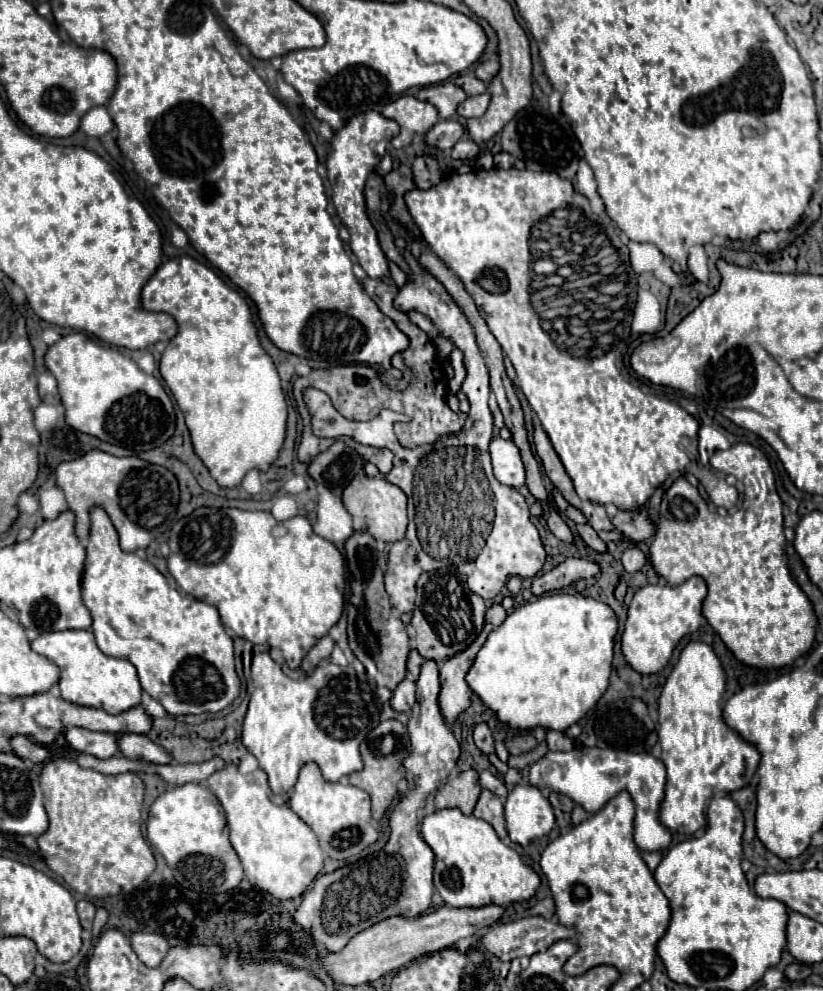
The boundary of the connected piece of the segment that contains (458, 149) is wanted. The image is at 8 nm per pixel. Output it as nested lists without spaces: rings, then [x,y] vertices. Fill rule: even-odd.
[[[459,140],[455,146],[453,146],[453,158],[475,158],[479,154],[479,146],[473,142],[473,140]]]

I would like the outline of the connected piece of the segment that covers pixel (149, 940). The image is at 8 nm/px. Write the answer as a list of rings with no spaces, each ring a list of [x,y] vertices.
[[[135,932],[131,936],[131,944],[135,954],[145,962],[145,966],[153,968],[159,966],[165,960],[165,954],[169,950],[169,944],[163,936],[159,934],[145,934],[145,932]]]

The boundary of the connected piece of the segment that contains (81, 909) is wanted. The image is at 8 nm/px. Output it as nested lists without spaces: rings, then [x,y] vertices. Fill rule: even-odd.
[[[79,900],[79,902],[77,902],[77,912],[79,912],[81,926],[83,926],[85,930],[91,930],[93,916],[95,916],[95,904],[89,902],[89,900]]]

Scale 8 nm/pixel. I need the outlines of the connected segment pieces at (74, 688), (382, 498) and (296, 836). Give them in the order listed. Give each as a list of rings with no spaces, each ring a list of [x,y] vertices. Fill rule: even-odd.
[[[63,630],[63,632],[45,632],[31,642],[31,648],[61,666],[61,698],[87,708],[101,708],[109,714],[125,712],[141,704],[141,686],[137,670],[131,662],[123,658],[105,656],[97,644],[91,630]]]
[[[357,474],[353,482],[343,490],[343,504],[347,512],[353,516],[355,530],[367,530],[375,540],[381,542],[397,542],[405,536],[407,530],[407,496],[405,492],[383,480],[383,478],[367,478],[365,474]]]
[[[225,766],[207,784],[225,810],[231,846],[245,868],[245,878],[279,900],[301,896],[323,870],[325,852],[315,832],[289,806],[275,806],[269,800],[265,772],[255,770],[245,776],[235,766]]]

